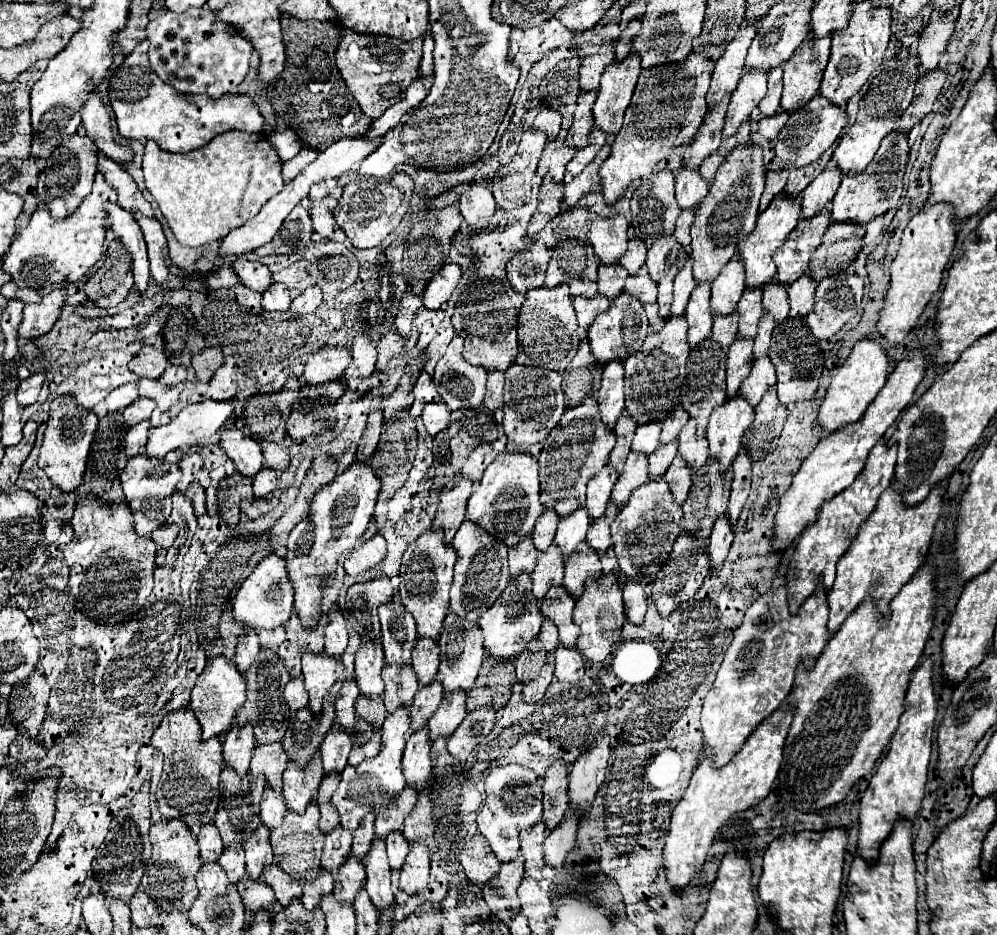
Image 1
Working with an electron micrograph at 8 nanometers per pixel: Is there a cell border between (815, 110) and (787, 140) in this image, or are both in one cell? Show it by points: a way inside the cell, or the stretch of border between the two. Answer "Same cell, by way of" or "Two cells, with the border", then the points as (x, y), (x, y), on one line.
Same cell, by way of (803, 128)

